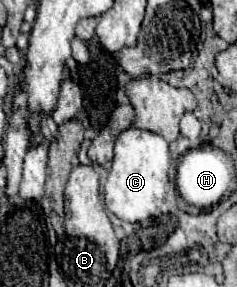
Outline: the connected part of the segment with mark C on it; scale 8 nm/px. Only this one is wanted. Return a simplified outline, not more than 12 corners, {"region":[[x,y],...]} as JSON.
{"region":[[133,126],[117,136],[107,208],[153,216],[169,182],[169,144]]}

